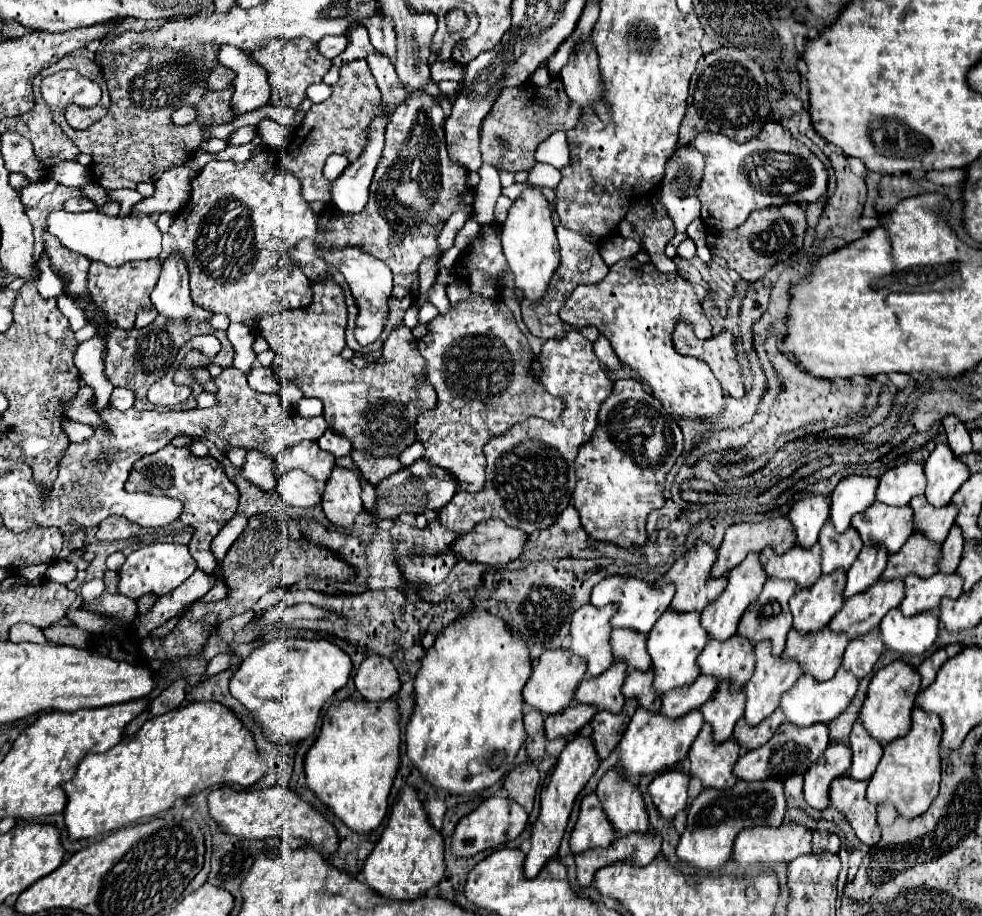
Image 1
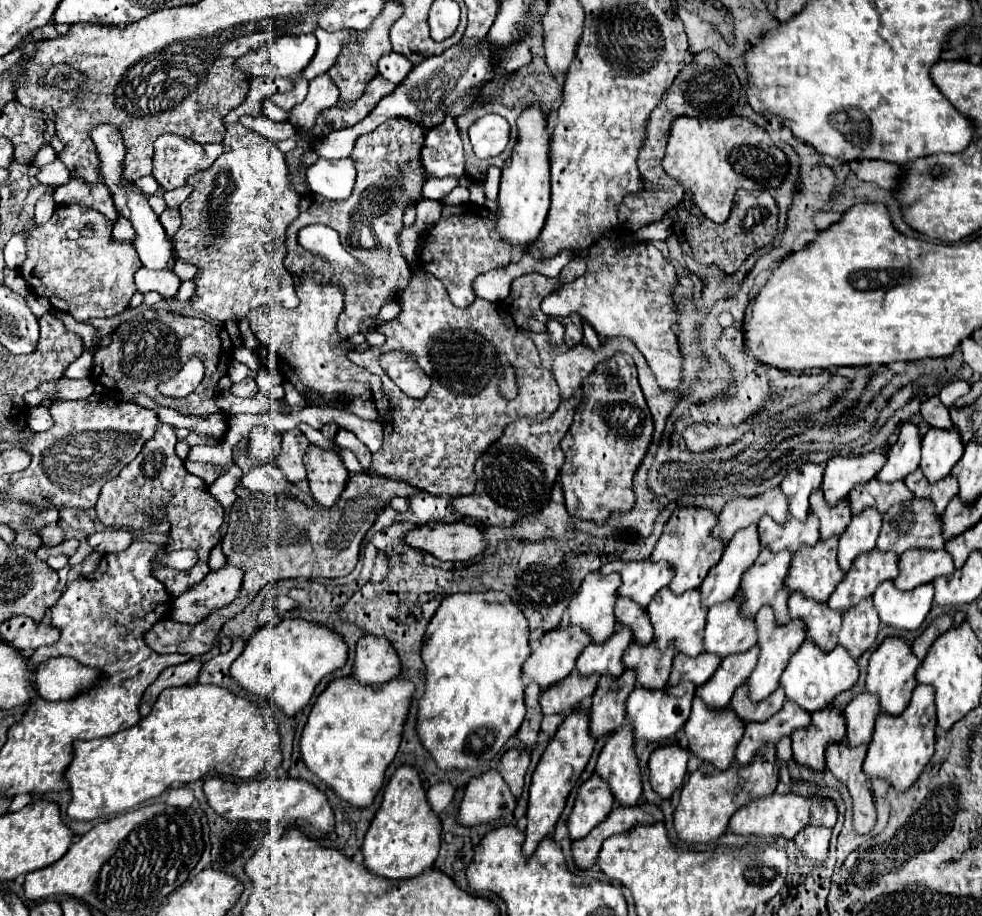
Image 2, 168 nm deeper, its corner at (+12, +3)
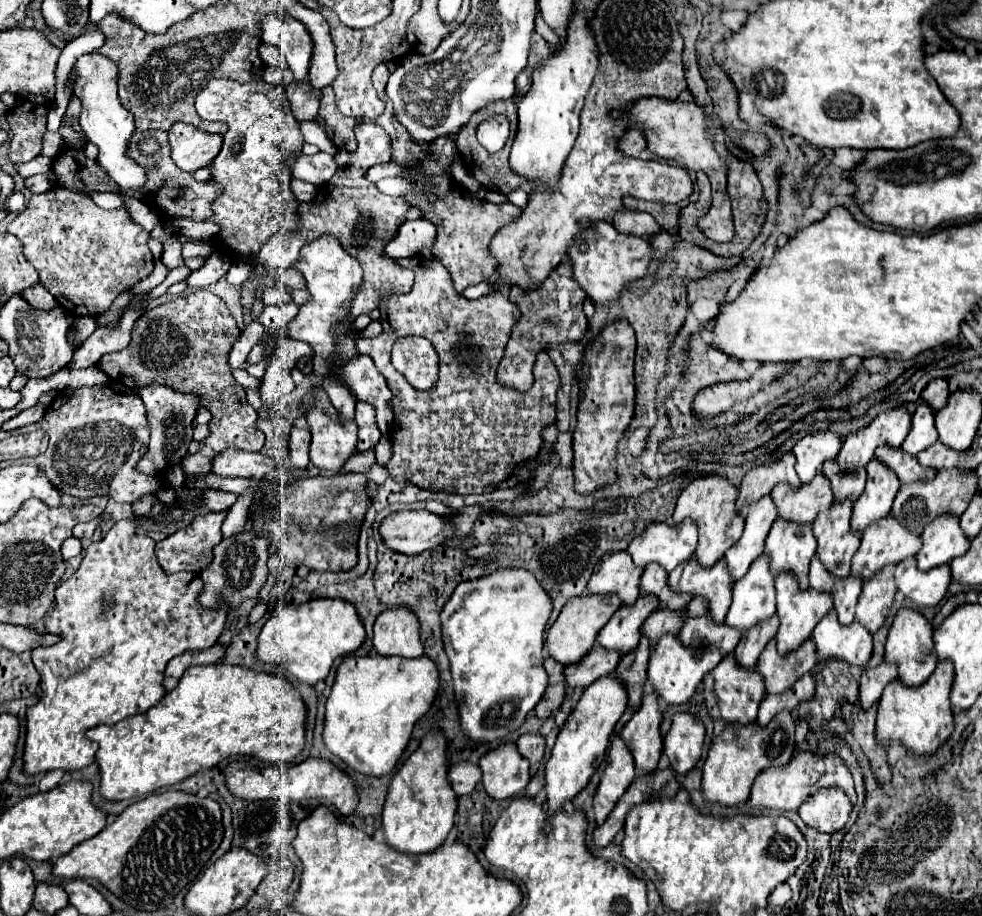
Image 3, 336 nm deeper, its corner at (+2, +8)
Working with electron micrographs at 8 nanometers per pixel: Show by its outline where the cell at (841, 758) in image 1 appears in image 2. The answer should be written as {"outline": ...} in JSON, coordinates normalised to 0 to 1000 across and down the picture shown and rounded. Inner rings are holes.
{"outline":[[[850,770],[826,778],[824,796],[812,796],[812,800],[805,800],[808,826],[816,835],[824,835],[828,842],[838,842],[842,813],[858,809],[860,798],[860,783]]]}

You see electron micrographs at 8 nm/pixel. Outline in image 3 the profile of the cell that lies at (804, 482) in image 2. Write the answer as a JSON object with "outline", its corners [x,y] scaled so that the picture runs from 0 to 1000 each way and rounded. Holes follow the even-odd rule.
{"outline":[[[828,472],[814,480],[808,489],[812,500],[812,517],[816,528],[824,528],[840,502],[848,502],[856,489],[856,480],[846,472]]]}

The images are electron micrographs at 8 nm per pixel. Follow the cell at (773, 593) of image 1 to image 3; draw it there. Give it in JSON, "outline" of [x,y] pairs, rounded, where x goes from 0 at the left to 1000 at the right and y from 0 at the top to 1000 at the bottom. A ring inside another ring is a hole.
{"outline":[[[789,568],[779,592],[779,605],[783,607],[783,622],[787,629],[805,624],[816,644],[824,642],[822,624],[830,605],[830,585],[826,576],[808,576],[808,572]]]}

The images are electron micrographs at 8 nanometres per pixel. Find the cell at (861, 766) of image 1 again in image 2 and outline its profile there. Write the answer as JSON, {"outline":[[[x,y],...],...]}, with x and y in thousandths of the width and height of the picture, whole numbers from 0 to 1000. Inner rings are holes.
{"outline":[[[879,754],[865,765],[858,778],[863,785],[863,809],[867,813],[877,813],[877,811],[885,813],[891,783],[895,778],[893,761]]]}

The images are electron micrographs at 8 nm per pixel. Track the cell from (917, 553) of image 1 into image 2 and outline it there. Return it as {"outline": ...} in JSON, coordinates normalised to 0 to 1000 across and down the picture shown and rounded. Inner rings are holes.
{"outline":[[[924,547],[922,551],[909,551],[899,562],[899,575],[893,588],[893,597],[897,602],[911,602],[913,606],[922,604],[928,597],[940,599],[958,599],[962,597],[962,588],[958,588],[958,564],[950,560],[950,551],[946,547]]]}

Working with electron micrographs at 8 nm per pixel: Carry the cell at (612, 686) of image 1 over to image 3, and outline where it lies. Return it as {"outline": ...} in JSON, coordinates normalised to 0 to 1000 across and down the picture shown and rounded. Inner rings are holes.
{"outline":[[[653,651],[643,664],[630,664],[626,672],[616,681],[616,686],[608,692],[608,705],[616,710],[626,710],[632,716],[645,712],[653,697],[653,683],[663,668],[667,668],[671,659],[661,651]]]}

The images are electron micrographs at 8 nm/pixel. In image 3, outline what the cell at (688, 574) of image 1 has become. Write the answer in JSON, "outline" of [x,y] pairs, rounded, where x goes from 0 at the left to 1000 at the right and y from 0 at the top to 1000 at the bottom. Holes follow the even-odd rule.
{"outline":[[[720,520],[706,524],[689,544],[689,555],[685,559],[685,572],[693,574],[696,568],[706,568],[712,576],[712,596],[710,596],[710,614],[716,620],[724,620],[742,598],[755,587],[757,566],[748,557],[751,533],[744,531],[738,522]]]}

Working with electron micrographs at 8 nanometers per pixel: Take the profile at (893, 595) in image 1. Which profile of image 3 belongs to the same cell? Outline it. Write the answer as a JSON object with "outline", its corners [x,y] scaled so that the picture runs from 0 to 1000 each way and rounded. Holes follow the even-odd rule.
{"outline":[[[903,563],[899,572],[889,572],[877,587],[877,598],[871,605],[867,629],[883,635],[903,616],[913,616],[924,609],[934,607],[938,598],[938,587],[920,581],[915,572]]]}

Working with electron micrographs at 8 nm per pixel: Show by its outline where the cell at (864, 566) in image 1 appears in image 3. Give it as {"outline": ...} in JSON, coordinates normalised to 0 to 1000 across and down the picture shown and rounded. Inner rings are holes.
{"outline":[[[887,502],[887,507],[883,507],[881,537],[869,550],[867,576],[879,583],[881,576],[903,566],[913,535],[915,535],[915,524],[911,524],[911,520],[907,520],[907,515],[903,515],[895,507],[895,502]]]}

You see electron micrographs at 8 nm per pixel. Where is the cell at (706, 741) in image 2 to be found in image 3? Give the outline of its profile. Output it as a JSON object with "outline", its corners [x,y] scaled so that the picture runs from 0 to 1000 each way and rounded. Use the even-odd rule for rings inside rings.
{"outline":[[[740,716],[740,721],[734,721],[718,740],[716,740],[716,762],[722,777],[722,784],[726,788],[736,790],[767,790],[771,786],[771,773],[773,766],[779,762],[779,749],[775,738],[769,734],[753,734],[748,729],[748,721]]]}

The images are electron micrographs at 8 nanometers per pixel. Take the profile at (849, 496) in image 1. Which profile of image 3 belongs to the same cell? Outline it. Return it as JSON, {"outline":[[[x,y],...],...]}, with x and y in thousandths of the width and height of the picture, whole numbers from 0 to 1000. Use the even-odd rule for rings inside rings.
{"outline":[[[911,445],[905,450],[895,452],[885,467],[865,474],[852,496],[850,504],[854,507],[856,515],[875,513],[885,507],[893,487],[907,487],[915,489],[924,478],[928,467],[928,454],[924,445]]]}

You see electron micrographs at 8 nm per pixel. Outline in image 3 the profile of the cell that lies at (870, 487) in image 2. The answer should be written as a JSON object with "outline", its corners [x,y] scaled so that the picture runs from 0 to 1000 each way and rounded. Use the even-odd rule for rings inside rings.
{"outline":[[[893,489],[891,500],[913,517],[918,531],[952,522],[952,515],[948,515],[948,511],[936,511],[934,500],[924,498],[918,489]]]}

